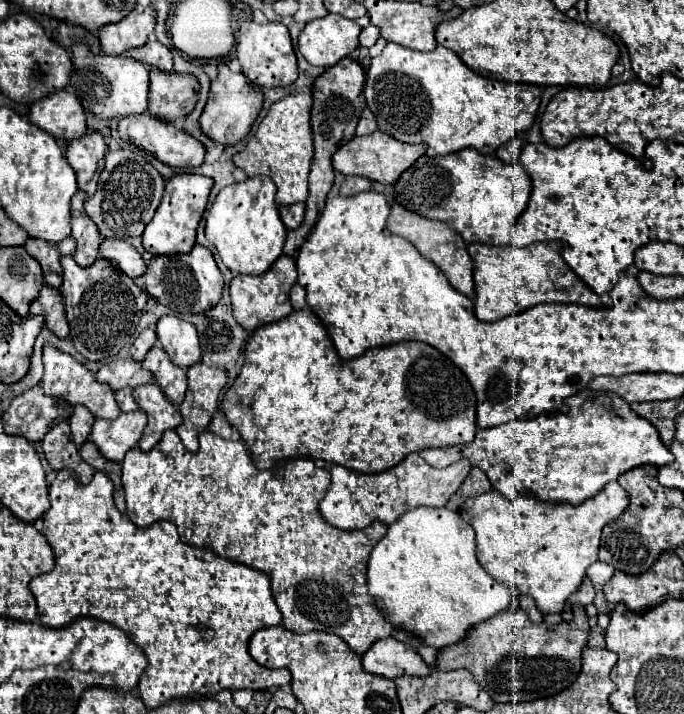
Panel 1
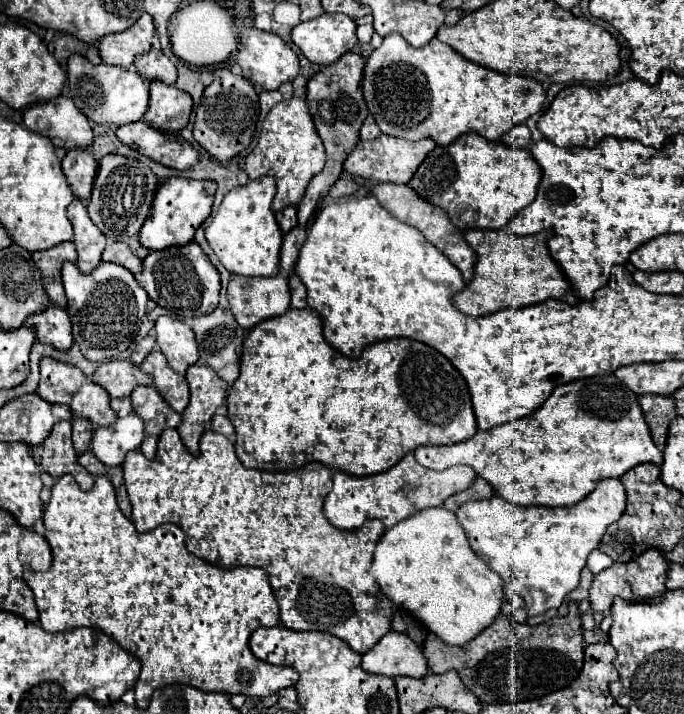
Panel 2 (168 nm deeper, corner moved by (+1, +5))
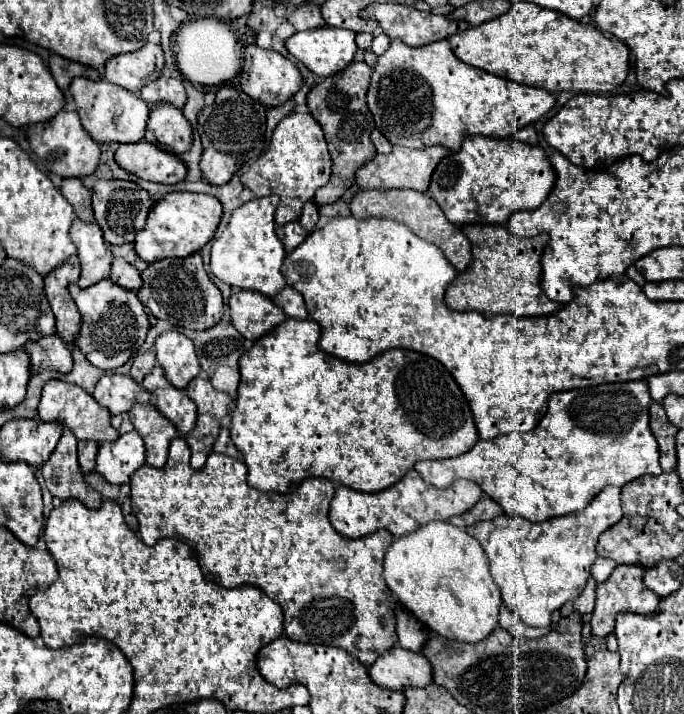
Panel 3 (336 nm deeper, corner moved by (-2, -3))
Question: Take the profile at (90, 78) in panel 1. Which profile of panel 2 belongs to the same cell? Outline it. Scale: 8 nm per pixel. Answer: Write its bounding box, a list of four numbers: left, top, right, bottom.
[68,55,148,127]

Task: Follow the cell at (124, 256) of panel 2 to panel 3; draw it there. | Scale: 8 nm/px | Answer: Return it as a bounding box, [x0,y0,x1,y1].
[111,257,141,291]

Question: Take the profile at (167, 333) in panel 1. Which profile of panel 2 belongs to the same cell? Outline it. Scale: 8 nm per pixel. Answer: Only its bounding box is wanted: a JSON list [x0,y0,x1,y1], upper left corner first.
[154,315,198,375]

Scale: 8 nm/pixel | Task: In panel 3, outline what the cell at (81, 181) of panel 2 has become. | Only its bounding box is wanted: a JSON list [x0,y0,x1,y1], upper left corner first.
[61,177,93,221]

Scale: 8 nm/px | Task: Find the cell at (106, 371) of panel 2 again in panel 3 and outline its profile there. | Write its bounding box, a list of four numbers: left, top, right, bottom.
[93,373,151,415]

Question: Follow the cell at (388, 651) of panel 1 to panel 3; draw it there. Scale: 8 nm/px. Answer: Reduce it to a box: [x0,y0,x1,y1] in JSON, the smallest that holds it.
[369,645,433,689]

